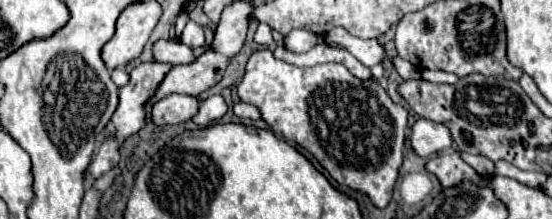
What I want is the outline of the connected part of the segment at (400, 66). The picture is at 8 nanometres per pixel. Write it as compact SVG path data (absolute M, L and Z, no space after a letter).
M399 56L393 60L393 64L395 64L395 70L401 74L403 80L419 80L421 78L421 72L413 64L401 60Z

